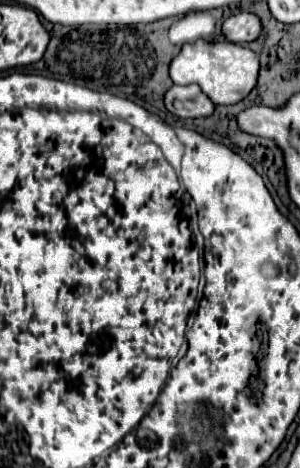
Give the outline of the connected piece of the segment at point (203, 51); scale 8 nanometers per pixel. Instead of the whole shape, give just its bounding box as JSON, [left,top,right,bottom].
[170,39,258,105]

